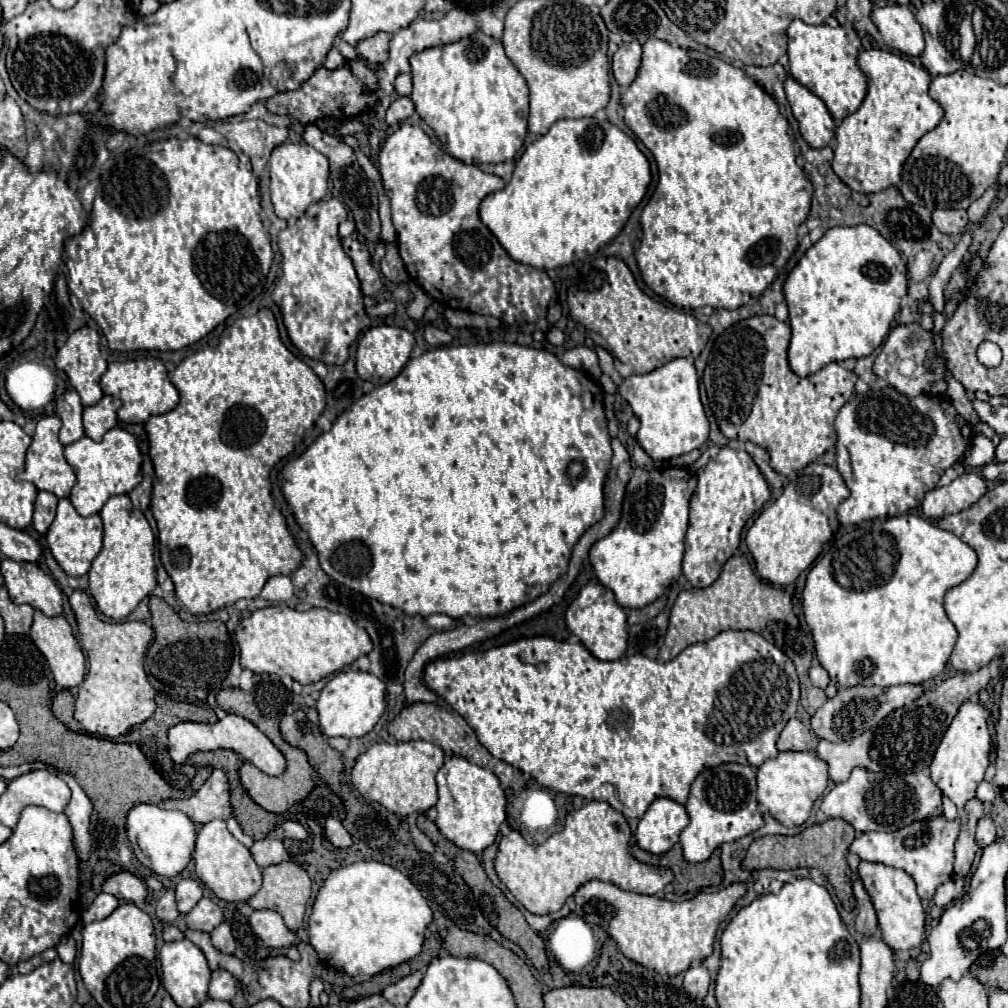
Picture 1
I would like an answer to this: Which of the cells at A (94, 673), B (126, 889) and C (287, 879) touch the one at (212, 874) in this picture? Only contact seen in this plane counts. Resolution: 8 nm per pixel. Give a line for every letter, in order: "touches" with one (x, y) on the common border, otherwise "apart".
A: apart
B: apart
C: touches (261, 886)

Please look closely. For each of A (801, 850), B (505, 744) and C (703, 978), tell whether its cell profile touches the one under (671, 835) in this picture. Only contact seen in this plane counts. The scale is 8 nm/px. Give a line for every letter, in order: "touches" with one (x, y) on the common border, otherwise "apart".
A: apart
B: touches (662, 796)
C: apart

